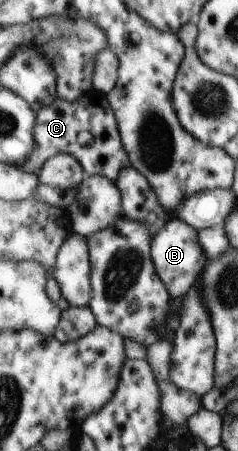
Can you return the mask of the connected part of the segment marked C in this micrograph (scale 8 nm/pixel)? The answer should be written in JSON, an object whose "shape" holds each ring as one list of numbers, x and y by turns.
{"shape":[[91,90,83,98,74,102,57,96,53,104,43,106,36,113,35,148,31,152,28,164,23,164,22,170,39,174,44,162,53,158,55,154,73,156,81,164,86,177,100,175,113,182,123,168,130,166,127,152,123,148,119,130,117,130,113,110,103,92]]}

